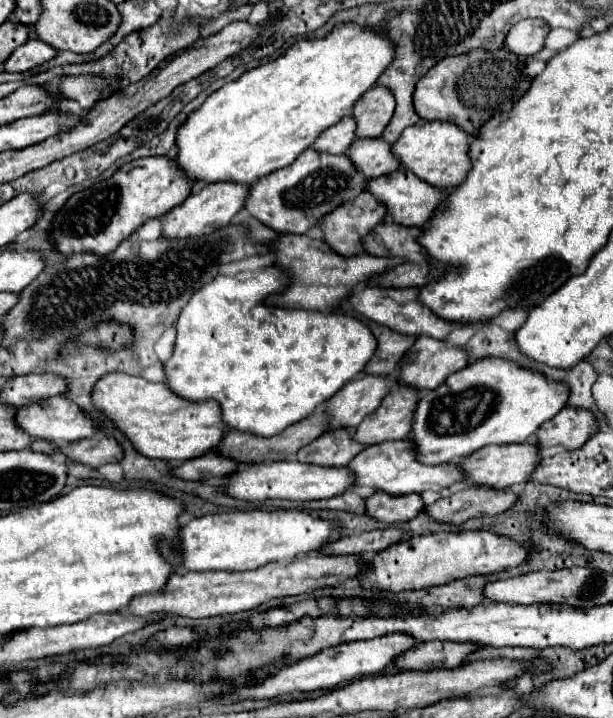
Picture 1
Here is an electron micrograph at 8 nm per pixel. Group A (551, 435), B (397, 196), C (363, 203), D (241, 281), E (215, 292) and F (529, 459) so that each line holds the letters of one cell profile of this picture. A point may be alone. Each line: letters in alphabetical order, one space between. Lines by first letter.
A
B
C
D E
F

